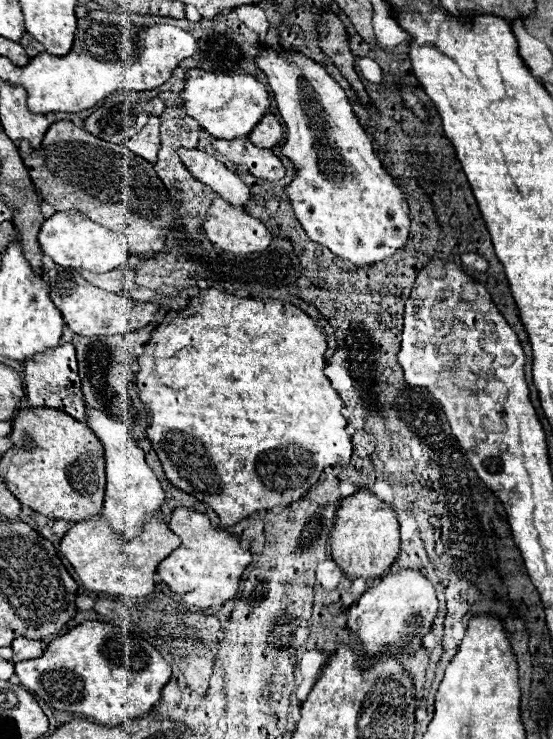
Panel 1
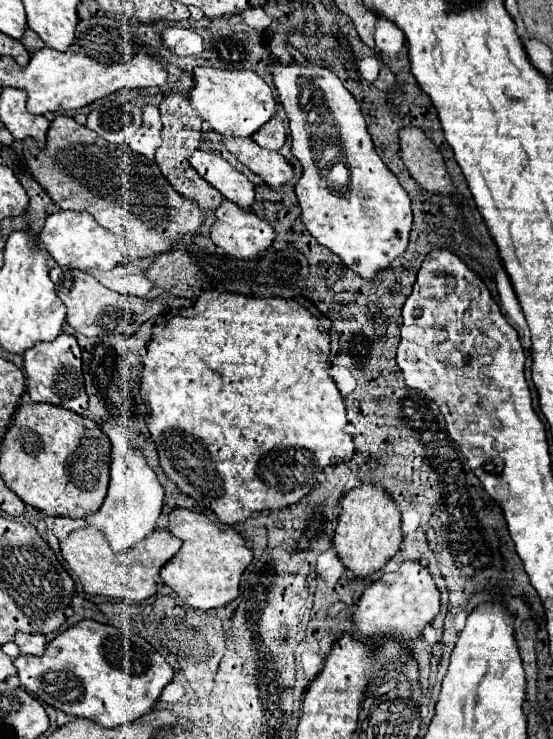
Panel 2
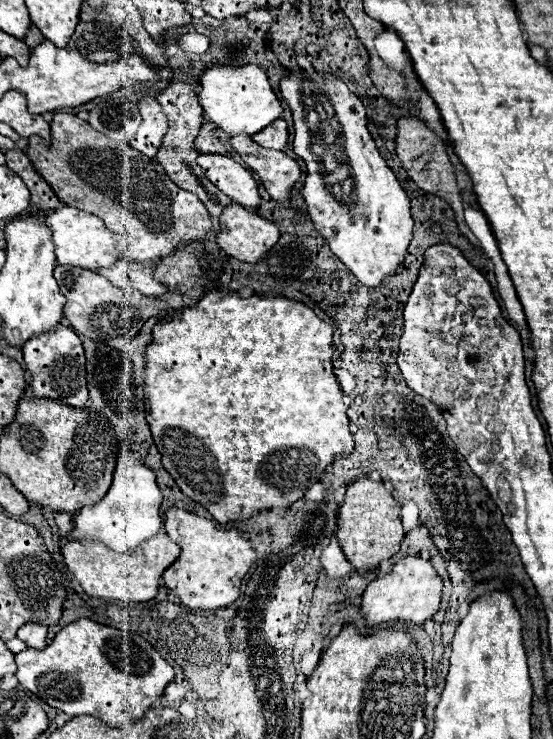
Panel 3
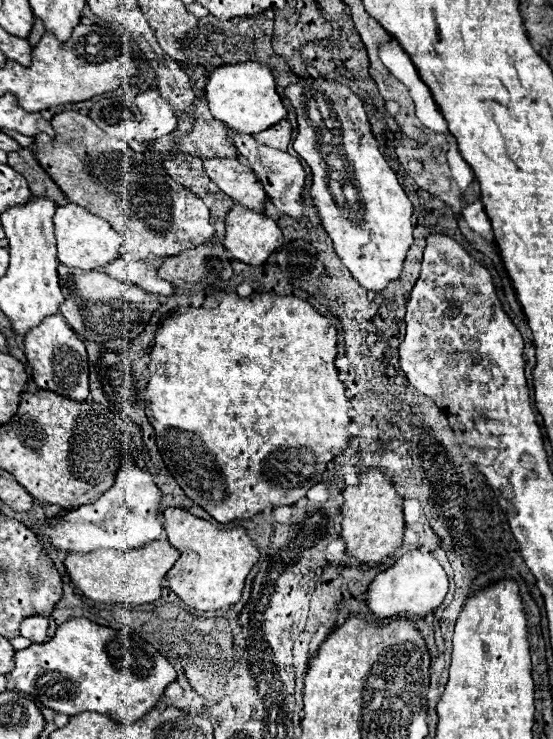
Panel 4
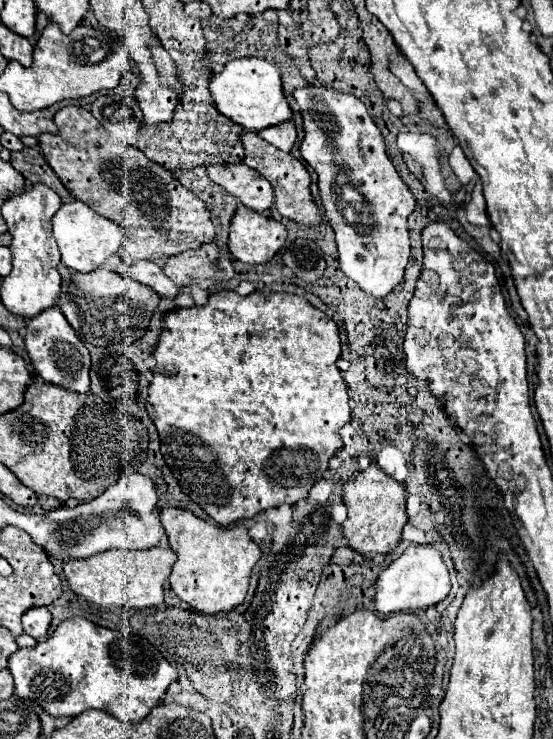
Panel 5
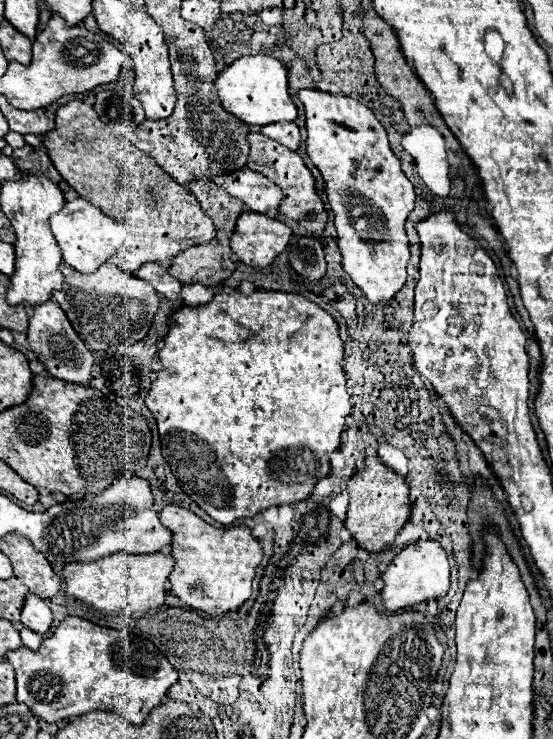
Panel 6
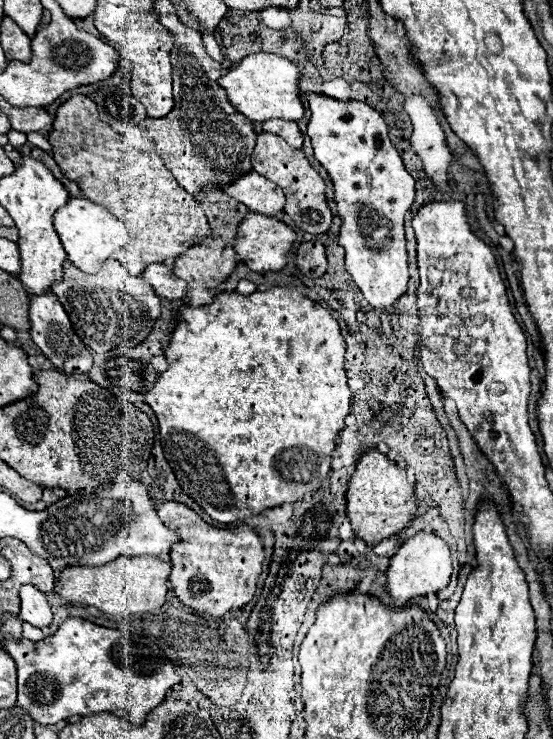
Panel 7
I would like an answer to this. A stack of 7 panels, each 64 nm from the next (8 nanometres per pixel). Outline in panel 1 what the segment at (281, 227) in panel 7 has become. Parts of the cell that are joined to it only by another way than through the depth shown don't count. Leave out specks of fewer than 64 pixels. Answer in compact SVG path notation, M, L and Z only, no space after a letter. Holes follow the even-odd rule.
M216 198L208 208L204 230L212 244L238 256L262 252L272 242L268 228L258 218L220 198Z

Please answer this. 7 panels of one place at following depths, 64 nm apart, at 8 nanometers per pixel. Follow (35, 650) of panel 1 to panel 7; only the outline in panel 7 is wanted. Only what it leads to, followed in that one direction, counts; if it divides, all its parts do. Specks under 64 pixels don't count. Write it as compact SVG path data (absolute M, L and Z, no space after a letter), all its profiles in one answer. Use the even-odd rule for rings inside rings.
M24 584L20 588L20 600L22 600L20 618L24 622L30 622L36 628L46 628L52 622L50 604L48 604L44 592L34 588L32 584Z

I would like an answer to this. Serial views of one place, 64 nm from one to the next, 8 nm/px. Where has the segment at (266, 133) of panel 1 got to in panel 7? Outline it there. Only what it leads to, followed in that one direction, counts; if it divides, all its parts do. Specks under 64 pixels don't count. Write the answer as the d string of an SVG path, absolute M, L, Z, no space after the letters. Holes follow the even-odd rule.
M266 120L262 126L264 126L264 132L278 134L278 136L282 136L290 146L302 148L302 134L300 134L296 122L290 122L290 120Z

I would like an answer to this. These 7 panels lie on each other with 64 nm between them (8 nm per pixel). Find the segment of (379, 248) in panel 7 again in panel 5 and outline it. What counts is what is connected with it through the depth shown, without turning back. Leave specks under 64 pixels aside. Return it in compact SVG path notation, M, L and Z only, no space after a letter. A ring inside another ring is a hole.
M306 86L294 90L294 100L304 120L300 152L318 172L320 202L336 234L340 268L366 294L386 298L404 280L404 266L410 256L406 220L416 200L386 154L380 128L356 96ZM348 190L354 190L352 198L348 198Z

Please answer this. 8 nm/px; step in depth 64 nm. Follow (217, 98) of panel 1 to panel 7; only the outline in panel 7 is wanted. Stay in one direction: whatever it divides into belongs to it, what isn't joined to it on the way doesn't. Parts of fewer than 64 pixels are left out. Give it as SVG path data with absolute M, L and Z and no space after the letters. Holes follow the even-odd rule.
M256 52L242 58L228 74L220 76L218 84L228 92L232 106L252 122L266 122L270 118L300 120L304 116L304 102L300 94L300 70L284 56L270 52Z

